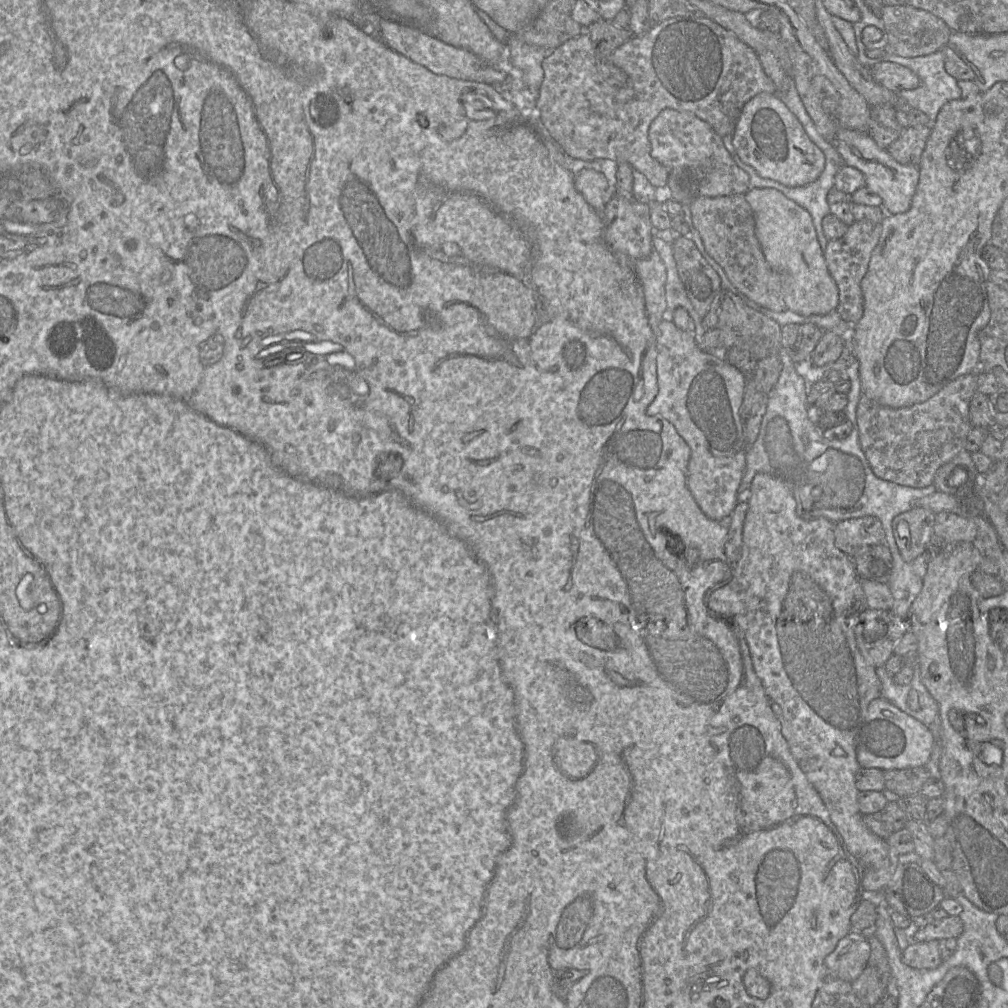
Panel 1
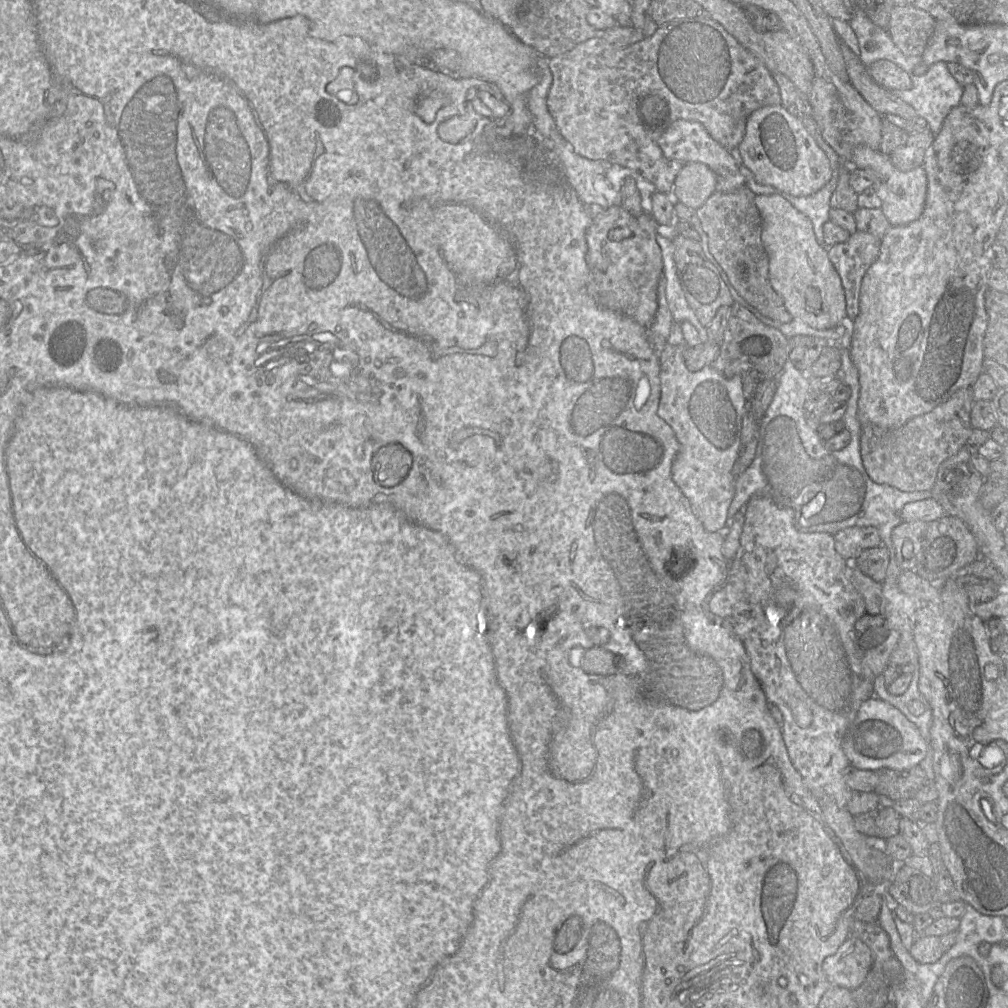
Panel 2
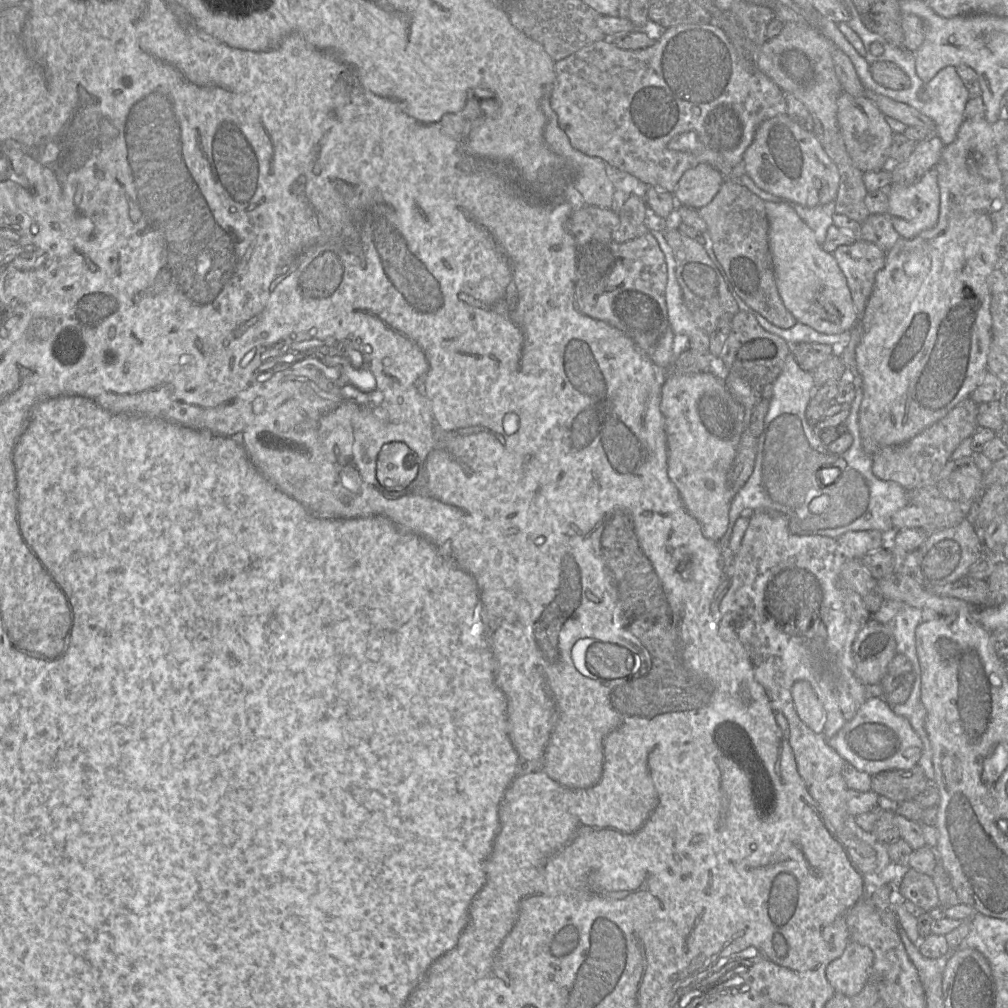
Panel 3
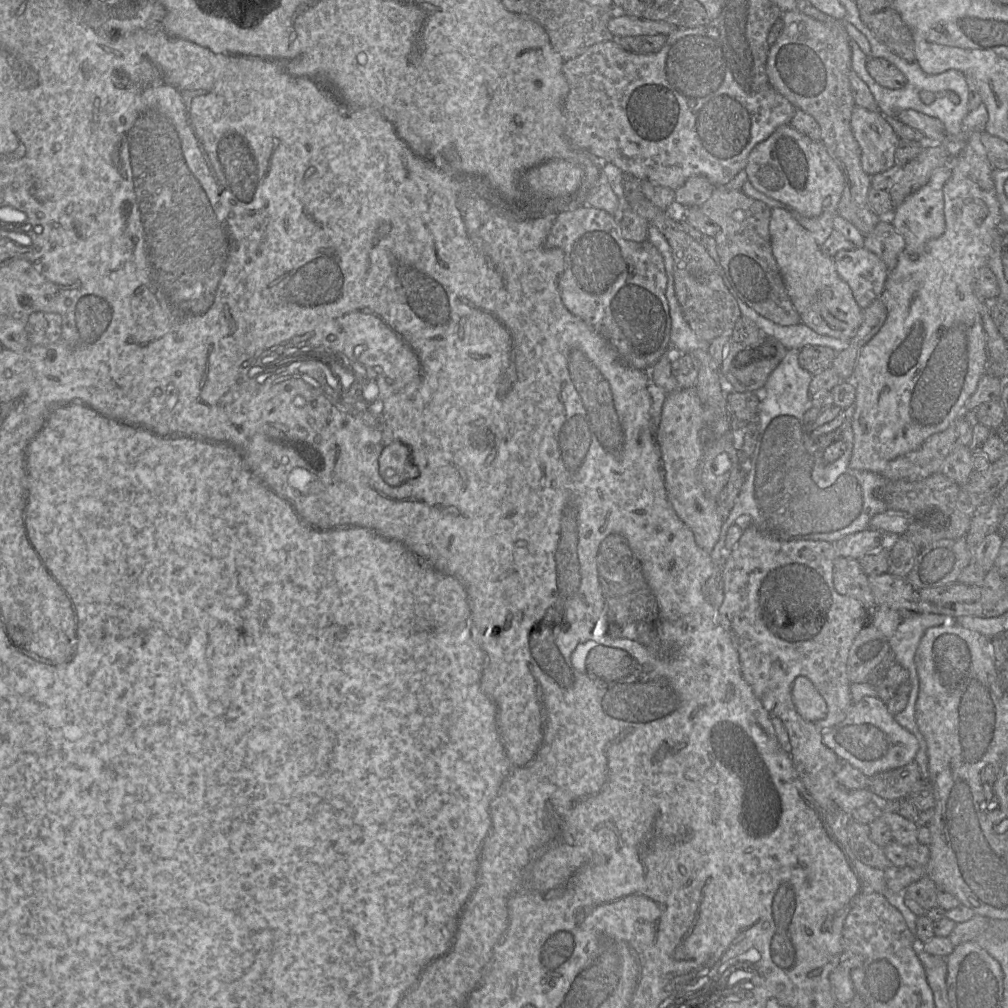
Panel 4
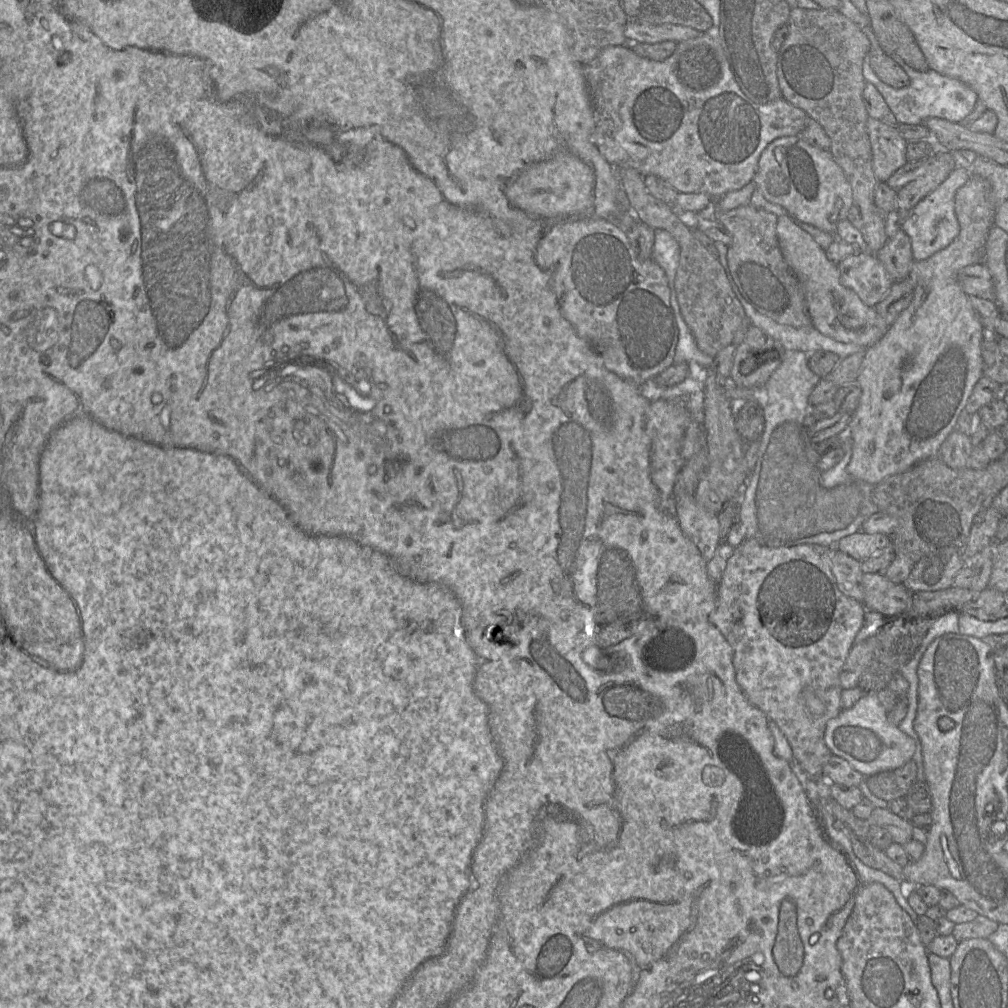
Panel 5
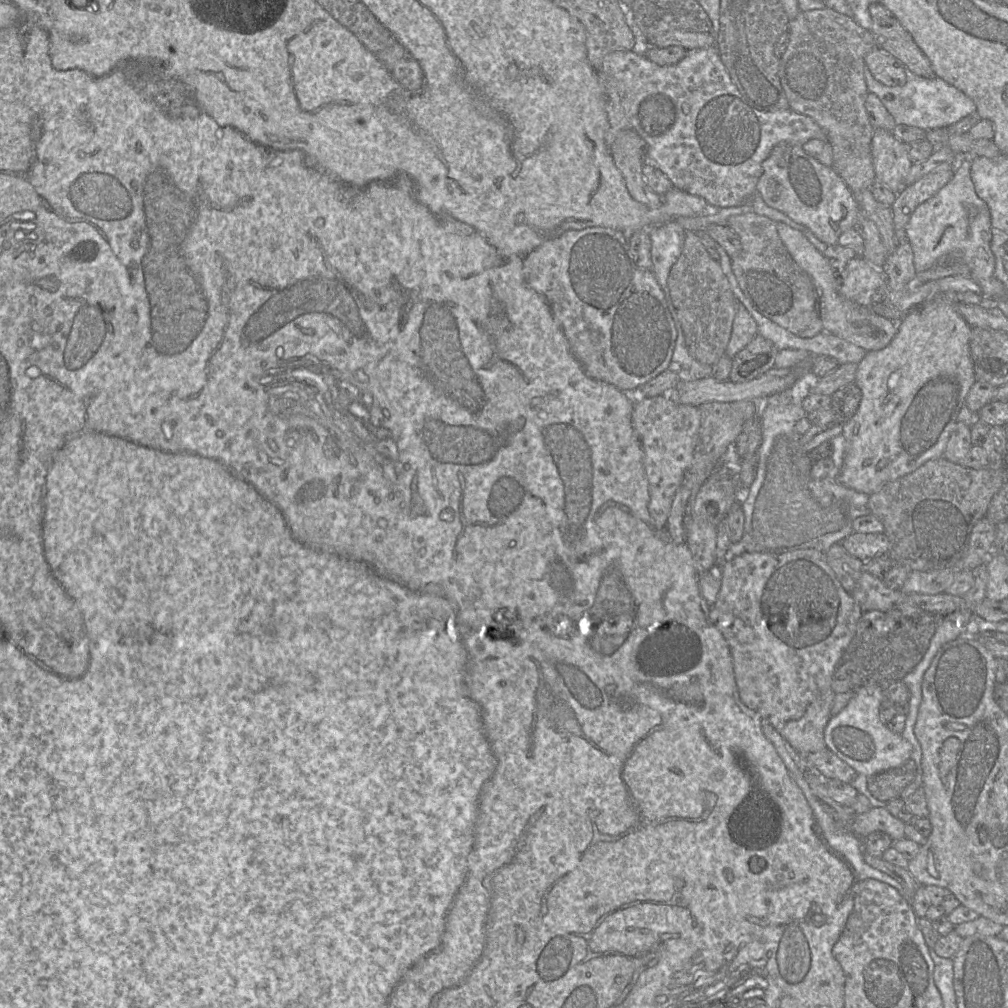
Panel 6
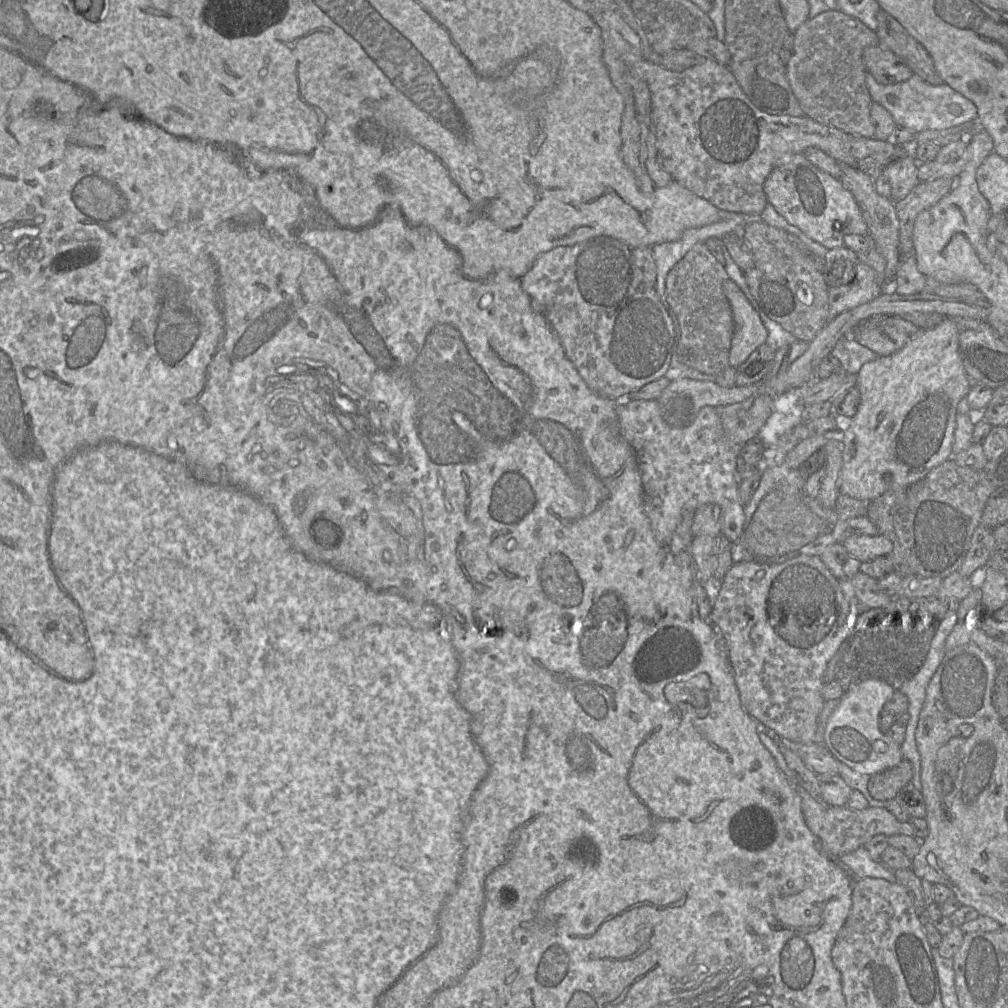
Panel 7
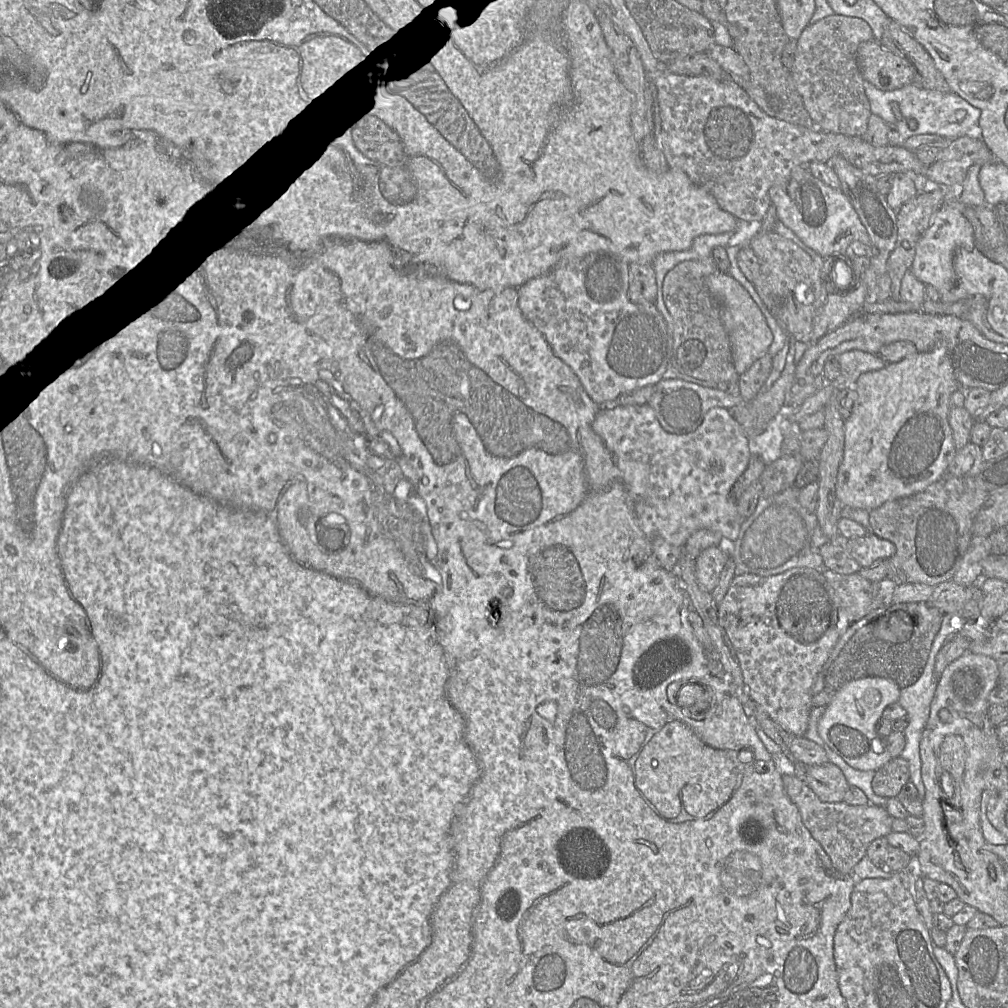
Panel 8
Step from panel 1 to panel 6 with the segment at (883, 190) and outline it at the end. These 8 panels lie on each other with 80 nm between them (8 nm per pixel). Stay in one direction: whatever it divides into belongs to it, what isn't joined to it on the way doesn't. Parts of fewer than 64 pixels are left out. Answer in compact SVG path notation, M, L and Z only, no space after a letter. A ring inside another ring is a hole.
M964 157L960 166L954 167L951 180L933 197L920 204L912 213L906 226L906 236L914 254L916 272L928 270L943 261L952 252L961 252L961 262L966 264L972 278L981 287L981 293L990 299L1000 300L1007 294L1005 285L995 277L995 257L991 251L992 223L987 203L976 193L971 178L973 157Z

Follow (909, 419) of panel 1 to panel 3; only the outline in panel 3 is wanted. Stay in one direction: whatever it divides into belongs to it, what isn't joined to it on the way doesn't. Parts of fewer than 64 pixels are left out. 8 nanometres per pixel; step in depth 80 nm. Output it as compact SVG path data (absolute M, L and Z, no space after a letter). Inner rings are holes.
M968 398L912 439L882 448L872 456L874 475L883 481L896 482L906 490L936 485L954 450L965 438L972 437L978 427L978 406Z

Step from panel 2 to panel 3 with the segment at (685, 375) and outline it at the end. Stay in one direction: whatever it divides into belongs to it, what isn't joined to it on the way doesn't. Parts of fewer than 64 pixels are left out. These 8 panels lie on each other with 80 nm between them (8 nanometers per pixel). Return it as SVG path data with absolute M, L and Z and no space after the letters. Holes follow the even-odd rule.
M671 370L662 386L661 412L667 436L667 471L686 511L698 522L703 536L718 543L729 522L733 494L728 486L728 474L736 458L741 436L746 429L745 410L726 387L725 381L712 372L681 373Z

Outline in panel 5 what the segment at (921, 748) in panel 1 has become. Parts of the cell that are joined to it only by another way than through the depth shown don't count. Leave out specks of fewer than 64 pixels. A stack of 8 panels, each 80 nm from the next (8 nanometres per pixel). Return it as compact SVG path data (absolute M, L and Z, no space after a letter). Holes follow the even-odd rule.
M877 692L865 693L852 707L842 709L838 716L827 722L824 732L826 746L833 755L845 759L865 777L902 767L912 759L915 741L891 724L887 714Z

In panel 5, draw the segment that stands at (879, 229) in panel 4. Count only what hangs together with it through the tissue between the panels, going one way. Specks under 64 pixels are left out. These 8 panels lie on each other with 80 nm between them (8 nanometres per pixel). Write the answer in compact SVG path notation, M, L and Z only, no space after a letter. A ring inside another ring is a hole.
M897 229L896 233L887 239L885 245L875 255L893 282L909 277L914 259L911 240L902 229Z

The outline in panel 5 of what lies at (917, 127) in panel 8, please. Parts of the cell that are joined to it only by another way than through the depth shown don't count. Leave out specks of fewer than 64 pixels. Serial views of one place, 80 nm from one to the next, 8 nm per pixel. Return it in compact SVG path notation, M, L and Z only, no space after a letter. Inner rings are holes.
M869 53L865 56L863 62L863 76L865 80L873 84L883 96L898 124L923 124L926 119L932 117L945 119L953 123L960 123L974 109L978 96L972 88L962 81L941 75L931 69L928 69L926 72L917 71L907 65L899 56L890 56L904 69L908 75L910 79L909 86L895 89L882 82L871 68L871 55L869 55ZM906 97L912 97L914 99L913 107L908 108L904 104L904 98Z

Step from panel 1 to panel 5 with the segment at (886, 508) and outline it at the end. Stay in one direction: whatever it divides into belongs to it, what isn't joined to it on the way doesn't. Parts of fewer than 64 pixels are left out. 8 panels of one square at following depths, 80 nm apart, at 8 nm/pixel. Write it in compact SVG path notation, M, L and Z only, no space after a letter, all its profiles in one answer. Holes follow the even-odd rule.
M786 350L783 355L783 359L777 369L772 373L768 381L765 383L766 393L768 400L766 405L763 407L764 415L764 429L760 437L760 444L758 449L758 458L756 466L752 473L747 478L747 487L743 500L741 502L740 510L737 515L737 521L744 527L745 538L756 539L759 543L769 547L790 547L801 544L818 544L826 547L834 547L843 537L856 533L861 530L862 524L872 514L879 511L878 507L872 501L872 491L874 485L865 481L852 477L847 472L847 466L852 456L852 438L850 434L844 432L839 433L841 435L840 447L844 451L843 457L829 470L820 471L817 467L817 463L821 456L815 451L813 444L811 443L807 428L803 425L803 419L807 413L810 413L810 404L808 402L808 396L820 380L820 377L814 374L808 366L808 355L805 352L797 350Z

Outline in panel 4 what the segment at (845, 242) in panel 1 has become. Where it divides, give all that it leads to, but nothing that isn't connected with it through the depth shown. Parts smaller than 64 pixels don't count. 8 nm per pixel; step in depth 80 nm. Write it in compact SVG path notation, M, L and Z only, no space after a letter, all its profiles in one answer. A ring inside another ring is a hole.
M857 247L841 250L833 259L839 276L849 285L861 309L868 308L881 296L889 269L876 254Z

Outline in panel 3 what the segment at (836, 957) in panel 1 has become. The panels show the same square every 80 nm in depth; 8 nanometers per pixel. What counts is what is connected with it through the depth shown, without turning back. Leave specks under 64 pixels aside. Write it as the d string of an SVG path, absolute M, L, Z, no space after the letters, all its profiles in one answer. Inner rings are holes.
M849 941L842 955L828 964L826 979L835 993L851 998L867 983L873 960L874 955L867 946Z

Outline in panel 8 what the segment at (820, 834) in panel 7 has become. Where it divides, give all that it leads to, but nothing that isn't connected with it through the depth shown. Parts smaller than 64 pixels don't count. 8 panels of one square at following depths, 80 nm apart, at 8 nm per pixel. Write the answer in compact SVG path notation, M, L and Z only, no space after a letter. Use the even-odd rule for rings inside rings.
M784 775L782 781L786 794L800 812L803 825L822 846L834 869L842 874L852 875L854 867L866 856L869 844L892 832L892 817L884 807L869 803L867 805L849 805L844 801L822 802L803 779L795 775Z

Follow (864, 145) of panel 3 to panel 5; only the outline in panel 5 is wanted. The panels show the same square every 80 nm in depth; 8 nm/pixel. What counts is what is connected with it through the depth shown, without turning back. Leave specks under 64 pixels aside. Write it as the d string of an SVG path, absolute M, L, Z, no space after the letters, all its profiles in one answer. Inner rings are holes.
M869 116L866 122L872 151L872 168L879 182L885 182L908 161L906 158L907 141L901 137L897 126L889 126Z

